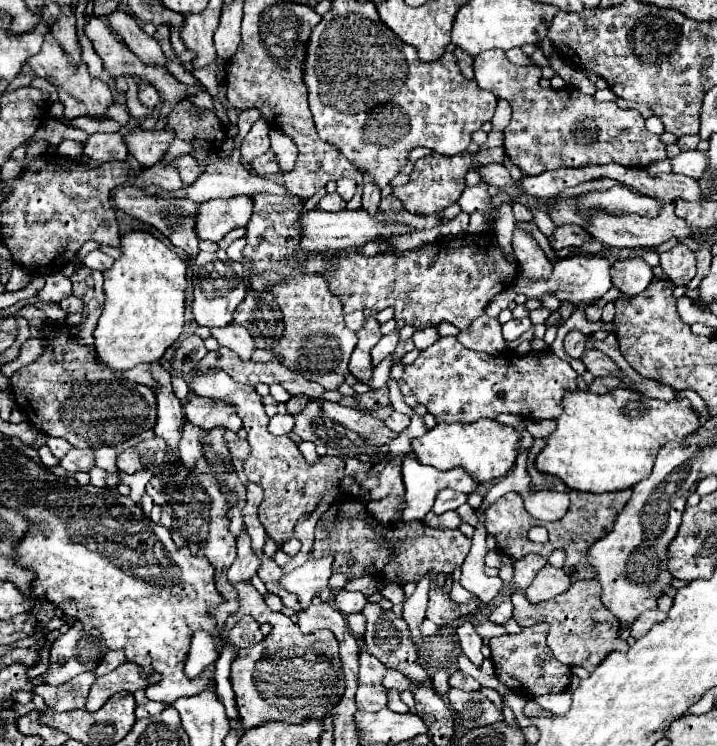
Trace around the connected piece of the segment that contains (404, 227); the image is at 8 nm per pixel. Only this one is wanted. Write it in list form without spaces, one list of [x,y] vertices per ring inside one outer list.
[[[457,204],[443,208],[442,212],[433,214],[433,216],[415,216],[407,210],[401,212],[377,212],[375,216],[371,216],[367,210],[339,210],[339,212],[323,212],[323,210],[313,210],[313,212],[303,212],[301,214],[301,226],[303,226],[303,236],[301,236],[301,248],[303,250],[311,250],[311,252],[323,252],[323,250],[355,250],[365,246],[367,242],[379,240],[379,238],[395,238],[395,236],[403,236],[403,234],[411,234],[415,230],[427,230],[427,228],[435,228],[441,226],[449,220],[453,220],[457,214],[461,212],[461,208]]]

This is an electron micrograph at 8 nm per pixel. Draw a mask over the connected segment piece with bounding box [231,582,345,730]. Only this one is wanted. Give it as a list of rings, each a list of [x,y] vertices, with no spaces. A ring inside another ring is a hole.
[[[239,582],[239,614],[250,615],[255,620],[269,622],[273,632],[263,642],[243,648],[231,664],[231,686],[235,702],[241,714],[245,730],[255,728],[269,720],[301,722],[311,718],[323,718],[333,706],[339,704],[345,690],[345,676],[339,660],[339,642],[329,630],[303,634],[297,624],[281,612],[273,612],[265,606],[263,596],[249,584]],[[255,602],[257,612],[255,612]],[[275,636],[275,638],[273,638]]]

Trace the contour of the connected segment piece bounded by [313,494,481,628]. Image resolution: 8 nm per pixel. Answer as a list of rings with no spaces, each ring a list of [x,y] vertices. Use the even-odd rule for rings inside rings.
[[[339,494],[339,498],[329,506],[329,510],[323,512],[321,518],[317,520],[313,557],[335,556],[333,572],[343,574],[347,580],[355,580],[369,574],[403,586],[407,582],[417,584],[423,576],[429,576],[431,588],[429,588],[427,618],[435,622],[439,628],[443,628],[455,620],[475,614],[481,606],[479,598],[457,604],[449,598],[449,592],[443,586],[437,586],[437,576],[439,574],[451,576],[463,564],[469,548],[471,540],[463,536],[459,530],[435,530],[423,524],[421,520],[401,524],[381,524],[367,514],[359,498]]]

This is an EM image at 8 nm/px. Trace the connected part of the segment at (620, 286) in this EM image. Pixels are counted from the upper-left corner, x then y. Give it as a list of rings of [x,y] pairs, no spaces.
[[[623,258],[611,266],[611,280],[617,290],[627,296],[637,296],[653,280],[653,270],[641,258]]]

